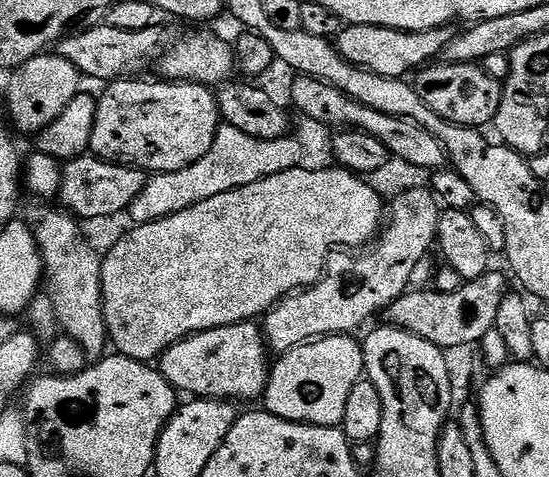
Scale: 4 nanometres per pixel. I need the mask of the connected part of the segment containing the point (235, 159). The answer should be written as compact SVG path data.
M222 125L217 128L211 149L207 149L207 154L199 157L199 161L178 171L150 174L143 191L129 206L128 218L133 218L134 224L159 221L163 217L171 217L171 213L183 213L183 209L191 209L191 205L199 205L199 201L207 201L207 197L216 197L218 193L227 193L231 189L263 181L263 177L302 166L306 162L305 147L293 138L263 141L247 137L247 133L239 133L239 129L234 127Z

